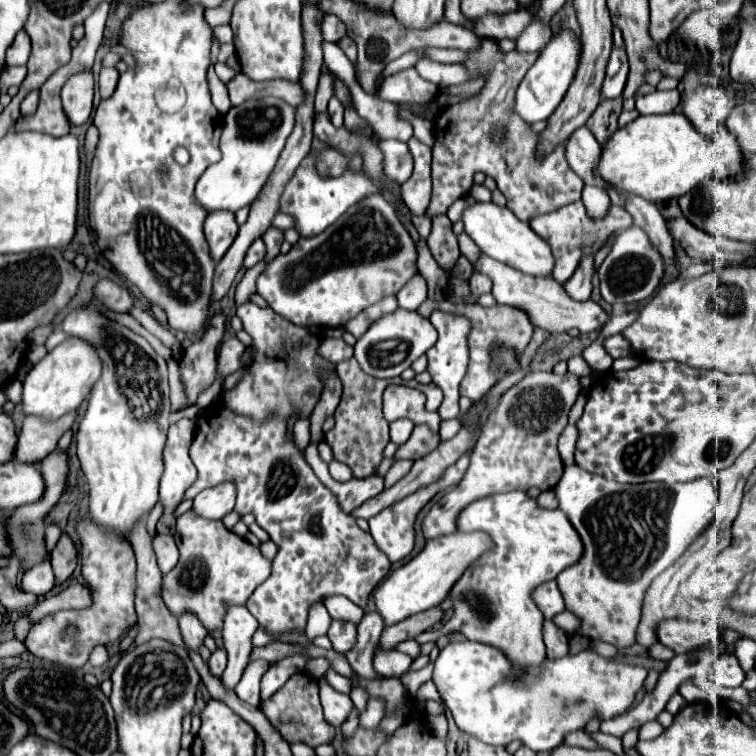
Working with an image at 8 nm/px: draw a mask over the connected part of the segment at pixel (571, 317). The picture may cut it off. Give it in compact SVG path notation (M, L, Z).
M482 254L482 258L478 260L478 264L474 268L480 270L480 272L484 272L484 274L488 274L492 278L492 282L494 282L492 294L494 294L494 298L500 304L518 306L518 308L526 310L528 316L532 318L532 322L536 326L548 330L550 334L554 334L554 332L566 332L570 328L578 328L582 334L596 332L596 330L600 332L610 322L610 314L606 314L596 302L592 302L592 300L574 302L554 278L528 276L524 272L518 272L516 268L500 264L498 260L492 260L486 254Z

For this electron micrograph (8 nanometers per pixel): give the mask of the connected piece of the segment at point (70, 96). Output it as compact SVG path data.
M90 72L72 76L62 88L62 108L70 124L84 124L92 112L94 98L94 78Z

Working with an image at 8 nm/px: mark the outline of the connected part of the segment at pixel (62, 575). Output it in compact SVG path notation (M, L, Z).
M62 534L56 548L52 550L52 568L56 574L56 586L62 586L72 576L76 562L78 558L76 558L74 544L66 534Z

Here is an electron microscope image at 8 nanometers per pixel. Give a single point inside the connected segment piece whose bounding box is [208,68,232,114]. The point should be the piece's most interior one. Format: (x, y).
(220, 98)

